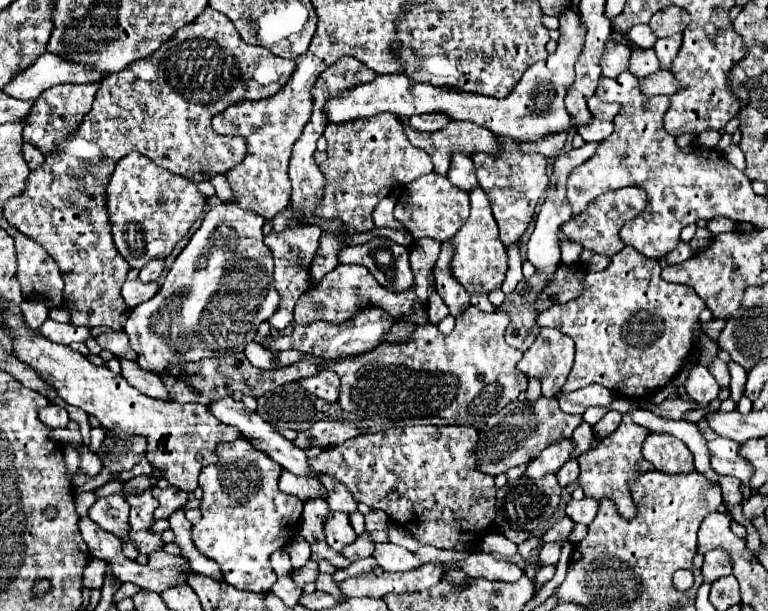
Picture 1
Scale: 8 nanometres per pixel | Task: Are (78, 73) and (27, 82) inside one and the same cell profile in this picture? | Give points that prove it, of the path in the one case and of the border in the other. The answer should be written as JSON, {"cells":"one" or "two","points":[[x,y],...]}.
{"cells":"one","points":[[53,72]]}

